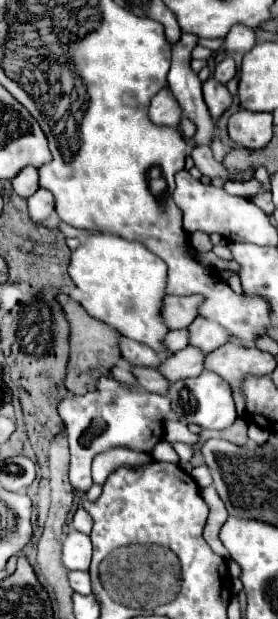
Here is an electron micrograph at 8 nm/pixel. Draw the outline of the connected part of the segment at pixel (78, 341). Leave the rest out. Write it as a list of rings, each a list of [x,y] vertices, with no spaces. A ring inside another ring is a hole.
[[[60,294],[58,302],[62,304],[66,318],[70,322],[70,362],[68,362],[68,376],[66,376],[66,388],[74,394],[86,394],[96,390],[96,382],[100,376],[112,378],[110,370],[120,362],[122,354],[118,348],[118,338],[122,336],[112,326],[88,316],[84,306],[74,302],[70,296]]]

